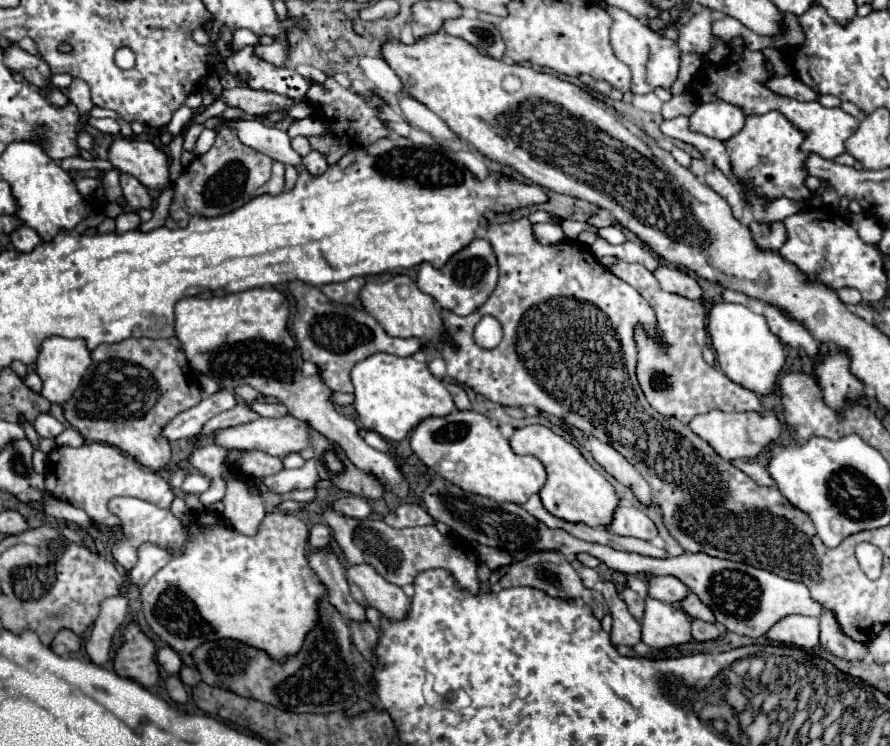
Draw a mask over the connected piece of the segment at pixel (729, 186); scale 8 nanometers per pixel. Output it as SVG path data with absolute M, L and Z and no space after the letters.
M716 167L706 173L704 181L706 181L708 187L712 187L718 195L722 195L722 197L728 201L728 205L732 207L734 217L740 219L740 217L742 217L742 209L744 209L744 199L742 199L742 195L740 195L736 183L734 183L732 179L728 179L728 177L726 177L720 169L716 169Z

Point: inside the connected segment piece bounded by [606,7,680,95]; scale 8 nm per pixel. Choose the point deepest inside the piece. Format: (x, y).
(654, 60)

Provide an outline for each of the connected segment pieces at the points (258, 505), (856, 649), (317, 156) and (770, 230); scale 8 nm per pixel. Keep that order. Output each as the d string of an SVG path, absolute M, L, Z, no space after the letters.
M230 471L222 475L226 481L224 495L224 517L230 519L232 527L244 535L254 535L258 531L260 519L264 519L266 509L260 495L250 493L248 485L234 477Z
M824 611L820 617L820 643L830 649L836 657L854 661L854 659L862 659L866 655L866 645L854 641L852 637L848 637L842 629L840 623L834 615L834 611Z
M310 151L306 157L304 157L304 165L308 167L308 171L312 175L322 175L326 169L328 169L328 161L324 157L324 153L320 151Z
M752 221L750 231L762 249L778 251L786 243L786 227L782 221L776 221L776 223Z

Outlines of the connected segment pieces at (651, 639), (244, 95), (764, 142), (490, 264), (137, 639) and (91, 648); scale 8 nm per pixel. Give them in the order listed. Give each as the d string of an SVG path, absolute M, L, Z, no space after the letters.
M646 597L646 613L642 619L642 641L652 649L680 645L692 639L692 617L682 609Z
M234 87L222 91L222 101L230 107L238 107L250 115L262 115L270 111L284 111L296 105L294 99L270 91L254 91L248 87Z
M770 111L756 117L746 117L746 125L724 141L724 147L730 155L732 175L736 183L746 187L746 193L756 193L766 199L788 197L794 201L806 201L814 197L814 193L804 185L808 171L806 159L808 155L800 151L800 143L804 141L804 133L798 131L780 111Z
M474 239L468 247L454 253L442 269L434 269L430 263L422 263L418 269L420 291L432 295L442 309L450 309L456 315L470 315L486 303L498 283L496 255L486 239Z
M132 623L124 629L124 645L120 647L120 655L114 661L114 671L122 677L142 683L144 687L152 687L160 679L154 653L154 643L142 633L138 625Z
M124 591L100 603L100 615L94 623L90 639L86 641L86 651L96 665L104 665L110 659L114 633L122 627L126 619L126 611L128 611L128 599Z

